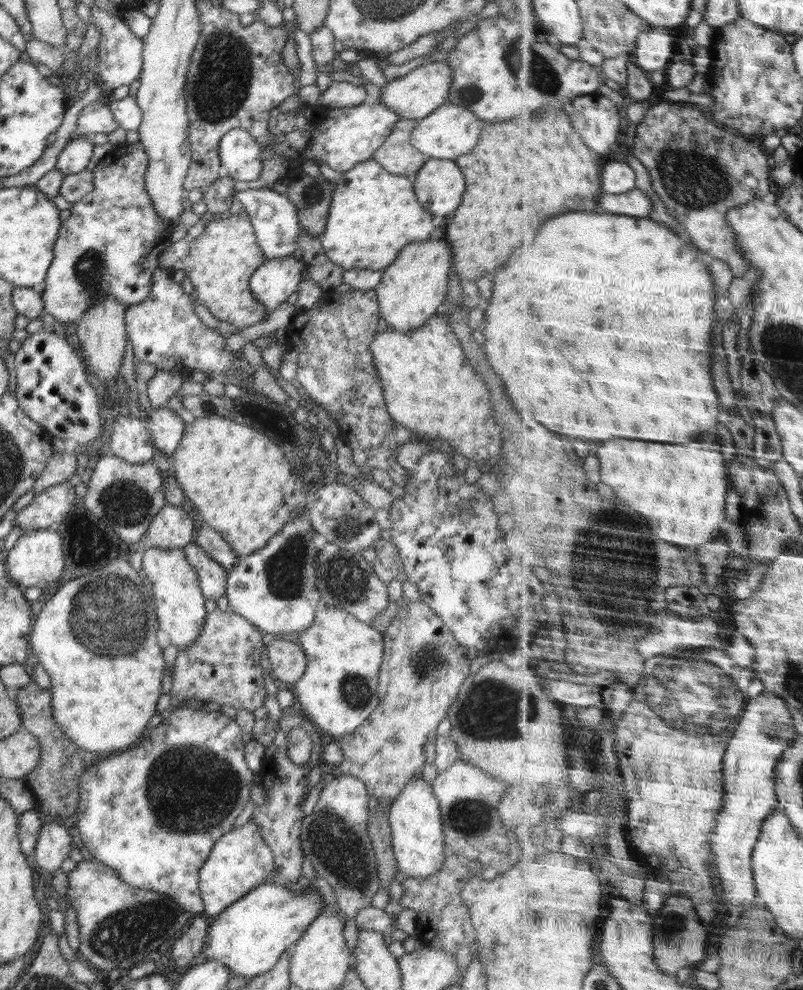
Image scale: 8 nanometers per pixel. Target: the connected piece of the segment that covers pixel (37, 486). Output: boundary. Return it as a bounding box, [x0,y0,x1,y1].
[34,453,76,496]

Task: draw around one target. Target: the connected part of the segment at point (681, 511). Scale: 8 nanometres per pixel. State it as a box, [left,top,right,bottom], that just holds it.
[597,438,734,546]

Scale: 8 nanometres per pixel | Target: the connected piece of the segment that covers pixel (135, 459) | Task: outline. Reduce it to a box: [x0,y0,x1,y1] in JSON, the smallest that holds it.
[110,412,154,464]

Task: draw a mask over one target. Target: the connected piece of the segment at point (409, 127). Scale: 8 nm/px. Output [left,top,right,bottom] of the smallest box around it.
[372,119,428,180]

